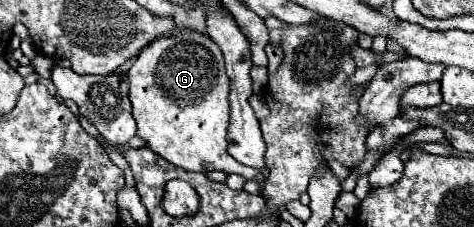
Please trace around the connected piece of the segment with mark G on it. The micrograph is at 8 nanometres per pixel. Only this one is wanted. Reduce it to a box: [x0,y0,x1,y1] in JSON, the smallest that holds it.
[127,30,259,180]

